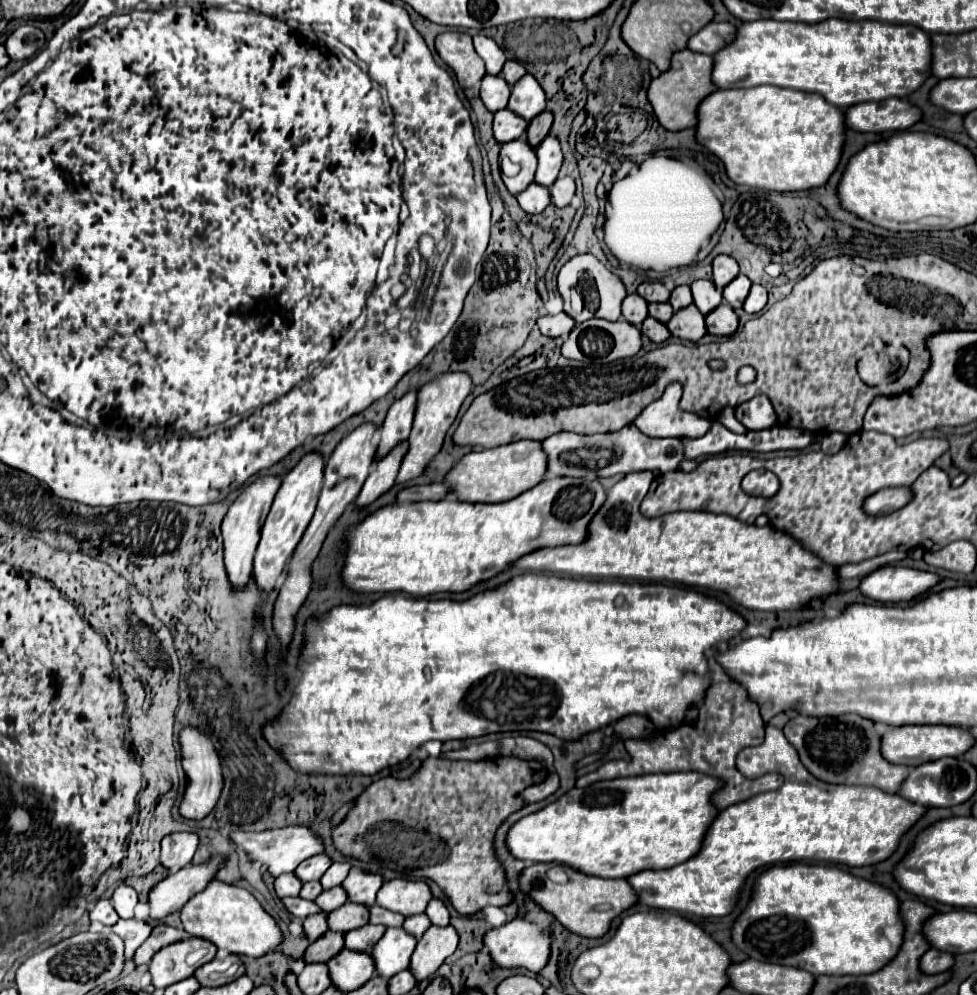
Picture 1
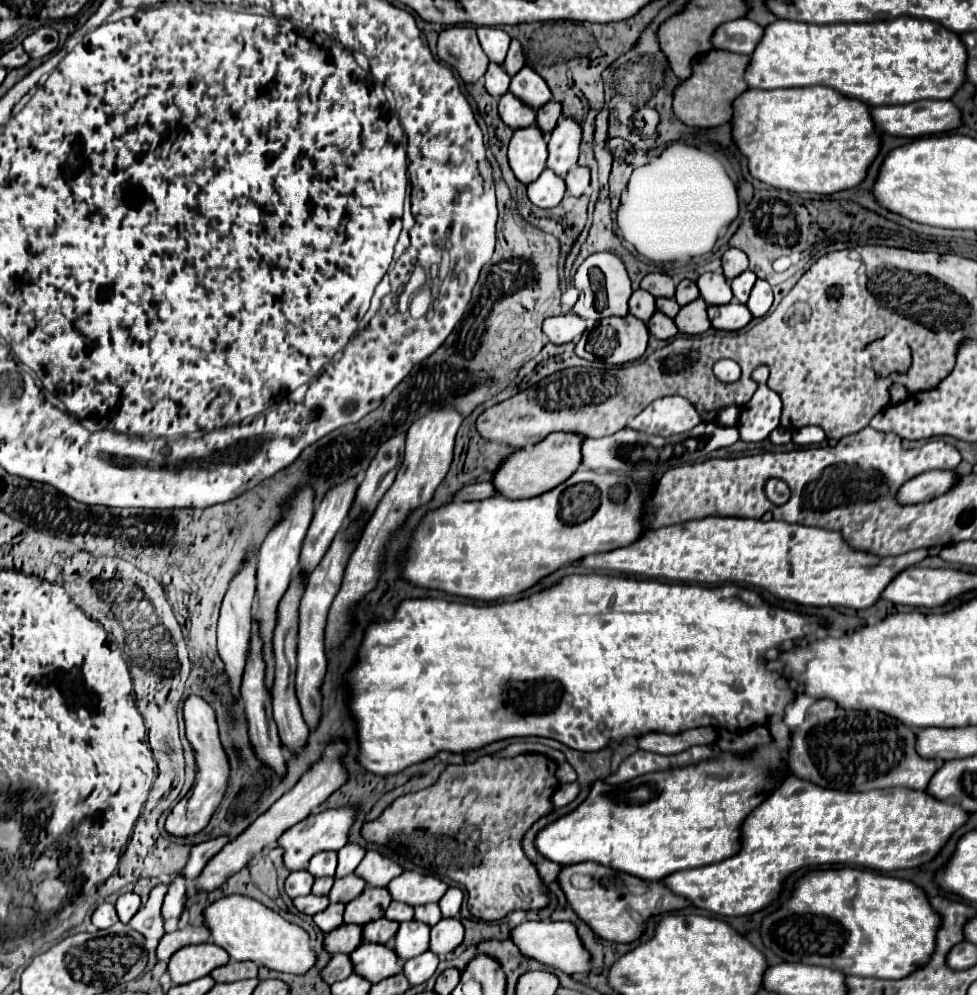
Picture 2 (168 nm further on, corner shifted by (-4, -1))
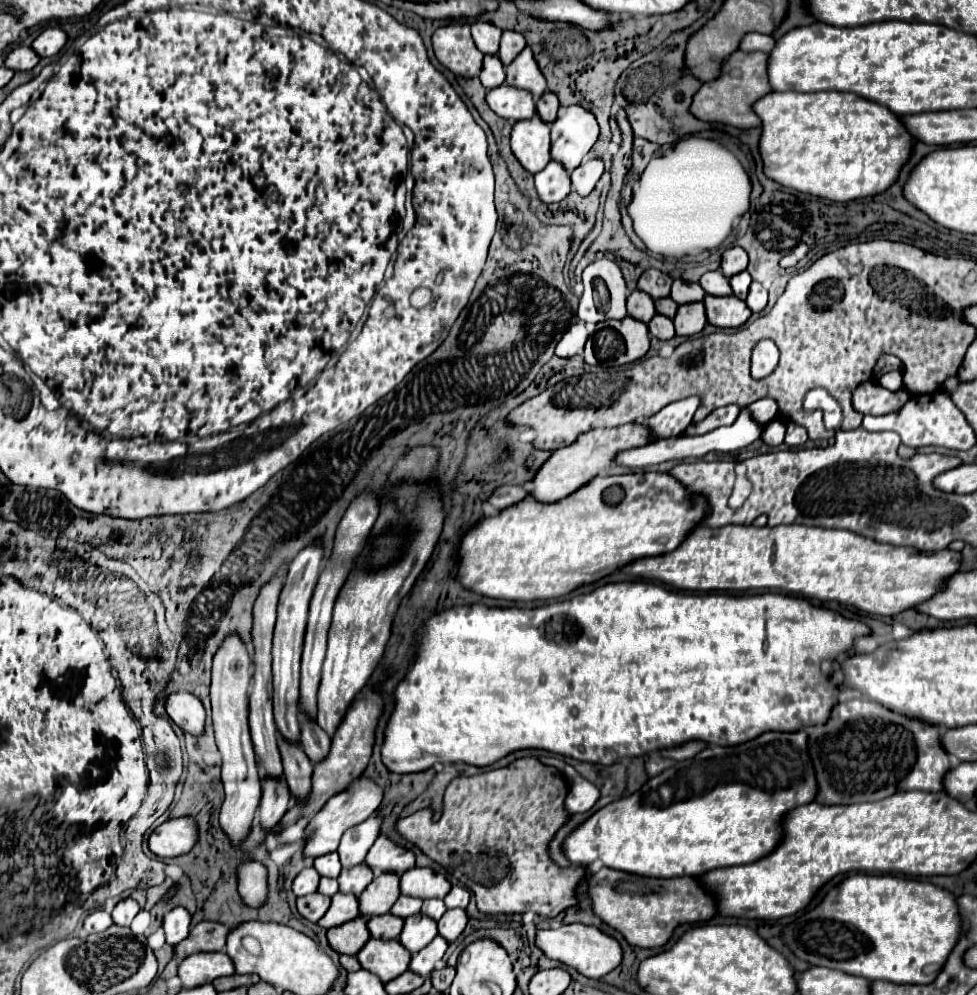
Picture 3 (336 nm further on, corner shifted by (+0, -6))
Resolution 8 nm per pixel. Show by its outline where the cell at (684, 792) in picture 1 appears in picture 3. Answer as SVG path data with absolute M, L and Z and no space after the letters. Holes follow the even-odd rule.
M797 730L797 732L763 732L761 736L743 742L739 746L707 746L705 750L701 750L697 756L693 756L691 760L683 760L677 762L675 768L663 770L661 774L657 774L655 778L647 780L639 792L633 792L617 802L611 802L607 806L603 806L601 810L597 810L595 814L591 814L585 822L581 822L577 828L573 828L571 834L567 834L567 838L563 840L563 854L567 856L567 860L575 866L589 866L597 860L601 860L603 866L613 868L613 870L625 870L631 874L641 874L641 876L649 876L649 878L675 878L675 876L699 876L703 872L715 870L715 868L725 868L725 866L737 866L737 864L749 864L755 862L763 856L767 856L775 846L777 846L777 838L781 838L781 818L785 812L789 812L791 808L797 808L801 804L807 804L813 800L817 790L815 784L815 772L813 772L813 764L811 758L807 754L807 732Z

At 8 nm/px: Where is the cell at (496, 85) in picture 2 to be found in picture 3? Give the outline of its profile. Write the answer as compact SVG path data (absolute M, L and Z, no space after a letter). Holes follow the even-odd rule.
M485 56L483 70L481 70L481 84L485 90L493 90L505 82L505 66L497 56Z

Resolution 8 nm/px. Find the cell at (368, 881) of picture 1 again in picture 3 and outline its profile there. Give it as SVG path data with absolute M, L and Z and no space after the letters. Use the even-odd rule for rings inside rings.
M379 836L371 850L367 852L365 864L373 872L393 872L393 874L403 874L415 866L415 856L413 852L389 842L385 836Z

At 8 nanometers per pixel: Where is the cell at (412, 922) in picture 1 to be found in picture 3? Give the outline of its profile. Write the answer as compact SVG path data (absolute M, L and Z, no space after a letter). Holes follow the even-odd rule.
M433 898L433 900L425 900L423 902L423 908L421 908L421 914L425 914L425 916L429 916L429 918L433 918L433 920L439 920L443 914L445 914L445 904L443 904L443 900L437 900L437 898Z

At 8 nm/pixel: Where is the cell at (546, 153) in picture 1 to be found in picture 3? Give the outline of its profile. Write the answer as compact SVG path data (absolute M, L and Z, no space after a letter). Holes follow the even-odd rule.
M581 106L559 110L557 120L551 124L551 160L573 172L597 142L597 136L599 126L589 110Z

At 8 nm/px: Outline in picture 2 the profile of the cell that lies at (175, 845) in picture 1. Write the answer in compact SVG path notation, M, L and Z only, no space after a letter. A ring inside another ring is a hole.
M173 875L171 881L173 881L173 885L169 887L169 893L163 903L163 917L165 919L181 919L181 915L185 913L185 897L187 897L185 879L179 875Z

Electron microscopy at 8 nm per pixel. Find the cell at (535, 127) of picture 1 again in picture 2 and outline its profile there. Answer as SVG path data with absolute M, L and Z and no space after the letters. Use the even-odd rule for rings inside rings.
M549 101L541 109L537 109L537 125L541 127L543 133L549 133L553 131L559 115L561 115L561 105L557 101Z

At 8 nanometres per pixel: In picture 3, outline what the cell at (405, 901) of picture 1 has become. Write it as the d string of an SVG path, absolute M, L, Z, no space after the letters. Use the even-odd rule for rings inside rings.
M411 868L401 876L401 894L413 898L445 898L451 890L449 880L443 874L435 874L431 868Z

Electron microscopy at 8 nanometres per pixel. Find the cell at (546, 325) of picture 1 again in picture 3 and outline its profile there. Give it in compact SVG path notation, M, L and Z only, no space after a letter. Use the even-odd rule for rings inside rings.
M575 322L575 324L563 334L563 338L557 342L555 354L561 356L561 358L571 358L571 356L575 356L577 352L583 350L587 338L589 338L589 334L587 334L585 326L583 326L581 322Z

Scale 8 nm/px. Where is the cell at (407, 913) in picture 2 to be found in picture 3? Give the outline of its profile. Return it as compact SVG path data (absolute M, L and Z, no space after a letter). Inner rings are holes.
M399 896L399 900L393 904L391 914L399 916L399 918L409 918L413 914L419 914L421 910L421 902L419 898L409 898L409 896Z

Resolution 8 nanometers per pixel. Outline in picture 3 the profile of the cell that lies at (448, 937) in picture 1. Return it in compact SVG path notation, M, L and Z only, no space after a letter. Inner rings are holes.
M461 908L447 910L447 912L441 916L441 920L437 922L439 936L443 936L443 938L451 944L451 942L455 942L455 940L461 936L465 924L467 924L467 914L465 914L465 910L461 910Z

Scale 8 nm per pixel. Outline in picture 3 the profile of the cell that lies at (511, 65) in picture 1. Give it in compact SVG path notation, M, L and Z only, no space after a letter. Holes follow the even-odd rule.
M505 30L501 36L501 50L499 50L499 60L509 66L525 48L525 38L519 32Z

